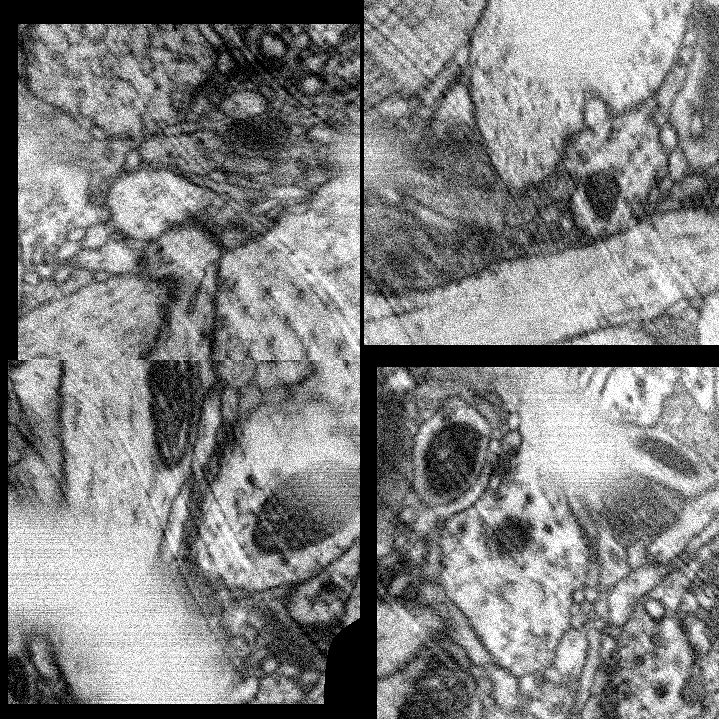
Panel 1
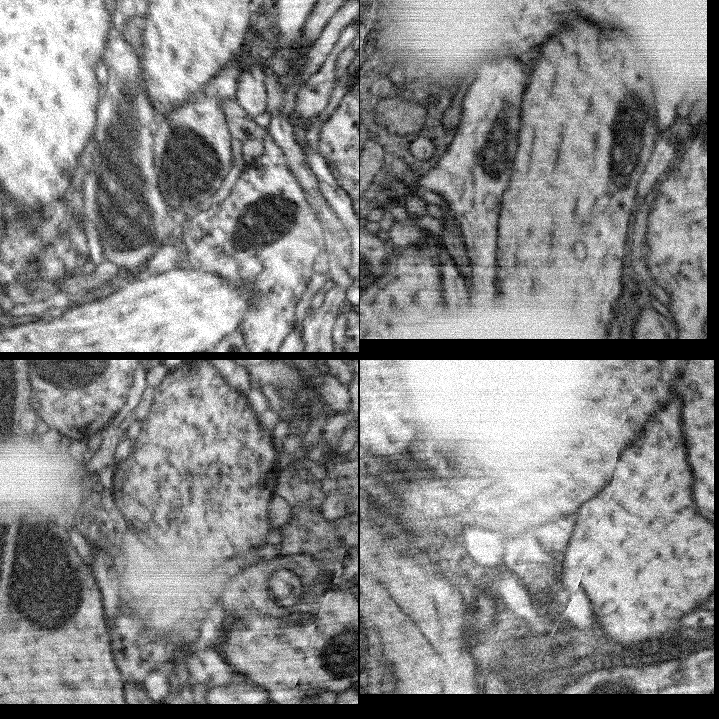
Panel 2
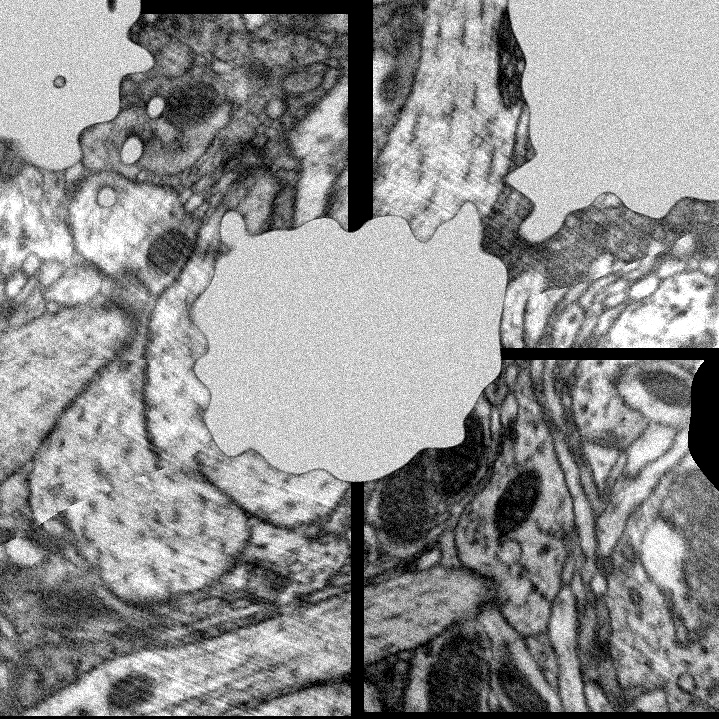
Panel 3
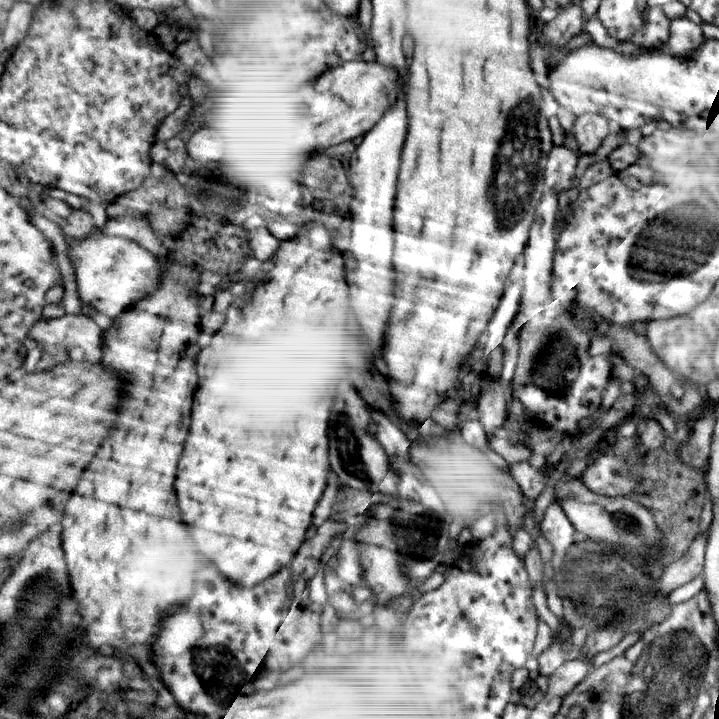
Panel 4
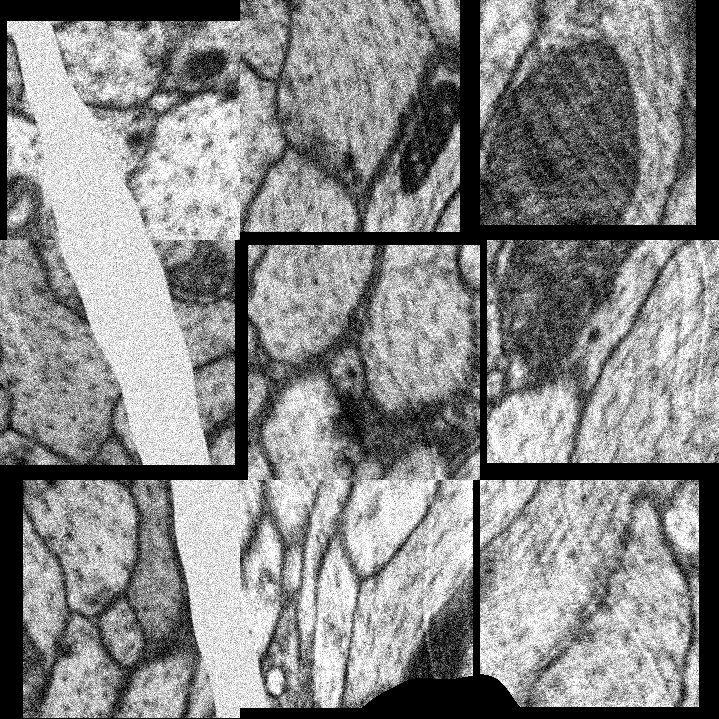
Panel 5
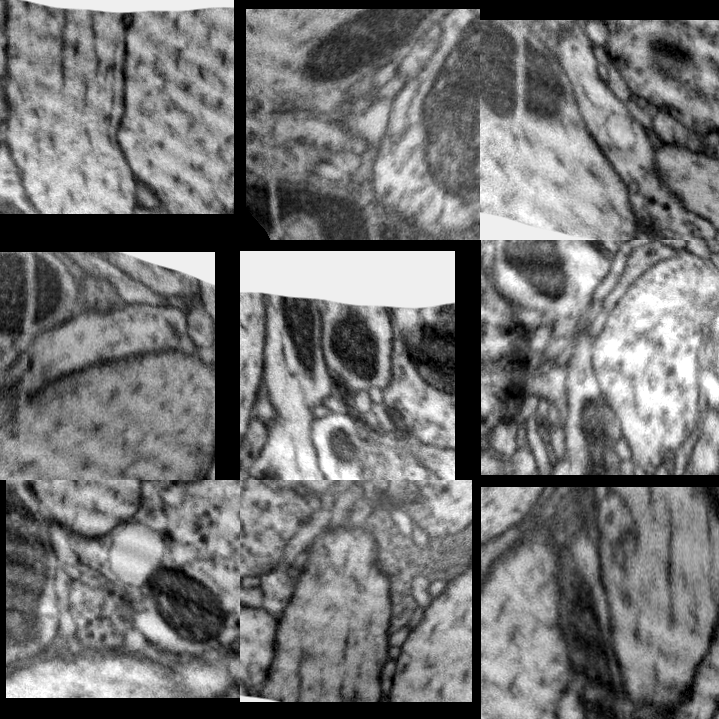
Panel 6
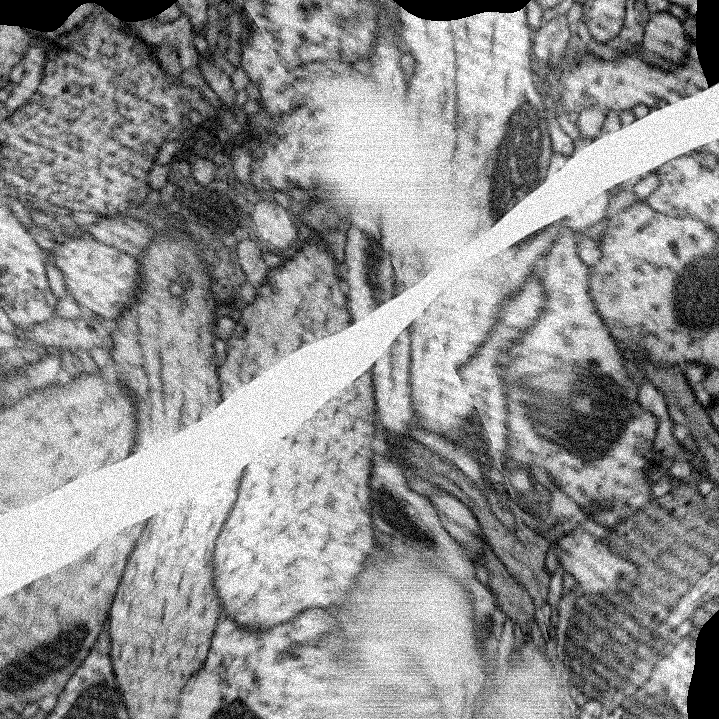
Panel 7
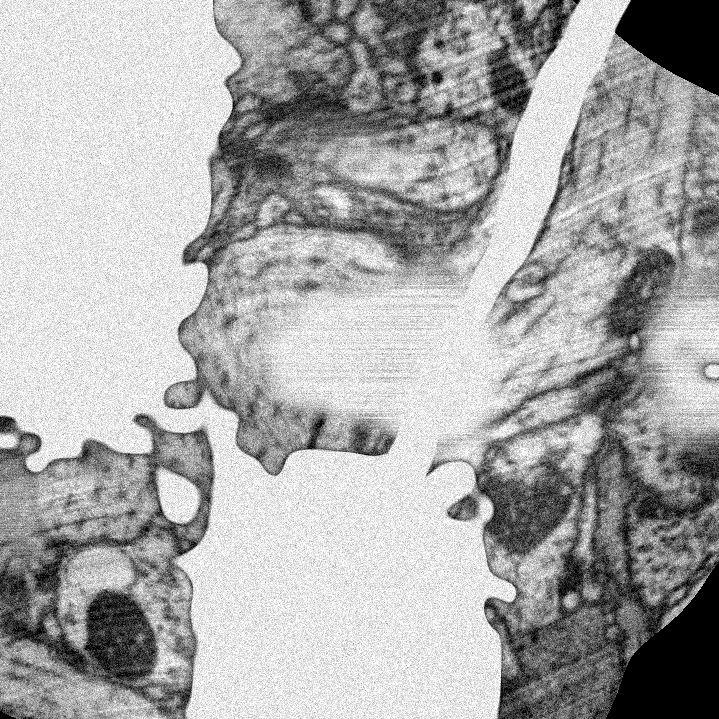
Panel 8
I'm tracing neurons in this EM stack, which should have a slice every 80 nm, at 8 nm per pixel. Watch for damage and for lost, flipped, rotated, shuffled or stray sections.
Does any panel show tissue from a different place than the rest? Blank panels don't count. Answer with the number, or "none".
5

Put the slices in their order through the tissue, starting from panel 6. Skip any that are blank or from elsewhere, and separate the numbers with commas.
6, 8, 7, 4, 1, 3, 2

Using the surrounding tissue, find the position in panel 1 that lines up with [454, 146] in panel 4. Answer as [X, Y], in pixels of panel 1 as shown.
[113, 363]

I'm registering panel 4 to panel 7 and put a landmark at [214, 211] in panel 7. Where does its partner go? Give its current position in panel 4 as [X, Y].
[222, 189]

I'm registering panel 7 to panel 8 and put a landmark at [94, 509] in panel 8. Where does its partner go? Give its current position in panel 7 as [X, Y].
[175, 658]

